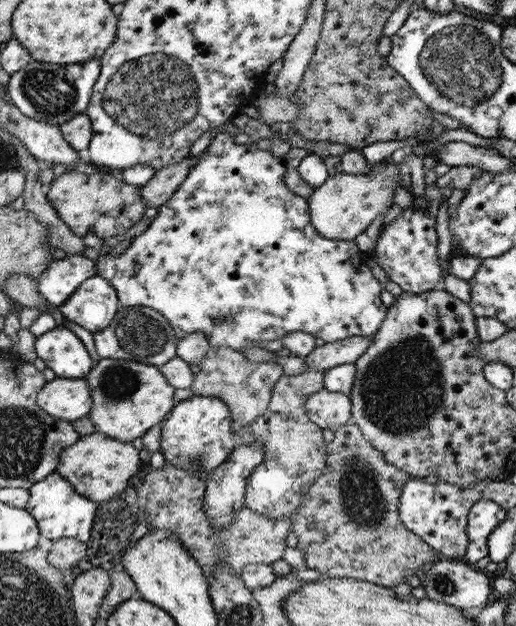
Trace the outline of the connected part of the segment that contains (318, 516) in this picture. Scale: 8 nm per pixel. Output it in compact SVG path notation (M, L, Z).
M348 422L346 425L340 426L338 431L334 432L334 440L332 440L332 442L326 443L325 446L326 468L322 471L322 475L320 475L320 477L314 481L314 485L308 489L308 493L305 494L305 498L302 500L300 509L298 509L298 513L296 513L294 518L291 520L293 526L292 529L298 537L297 547L304 552L306 565L308 568L314 568L314 570L318 570L318 572L323 574L323 578L345 577L365 581L382 587L394 587L398 584L405 583L406 577L420 575L422 570L426 569L428 565L432 565L434 561L441 557L432 547L430 547L426 541L422 540L422 538L420 538L418 535L415 535L414 532L410 532L410 530L408 530L400 520L400 495L402 494L402 489L404 488L406 481L408 481L411 476L408 473L402 472L402 470L392 465L392 463L388 463L388 461L384 459L384 453L382 453L380 450L377 450L362 435L361 428L358 427L356 423Z

